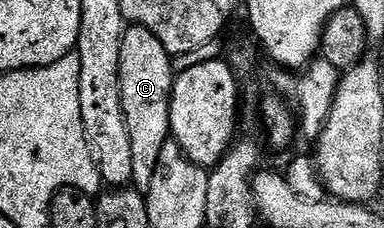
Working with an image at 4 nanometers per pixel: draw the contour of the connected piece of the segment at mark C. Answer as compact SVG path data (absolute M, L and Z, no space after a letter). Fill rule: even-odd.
M128 24L121 39L121 107L125 123L129 127L129 144L133 154L134 188L145 191L153 183L153 171L157 159L161 159L161 147L171 137L169 107L171 106L171 88L175 85L177 73L173 68L171 54L161 47L161 39L140 25Z

